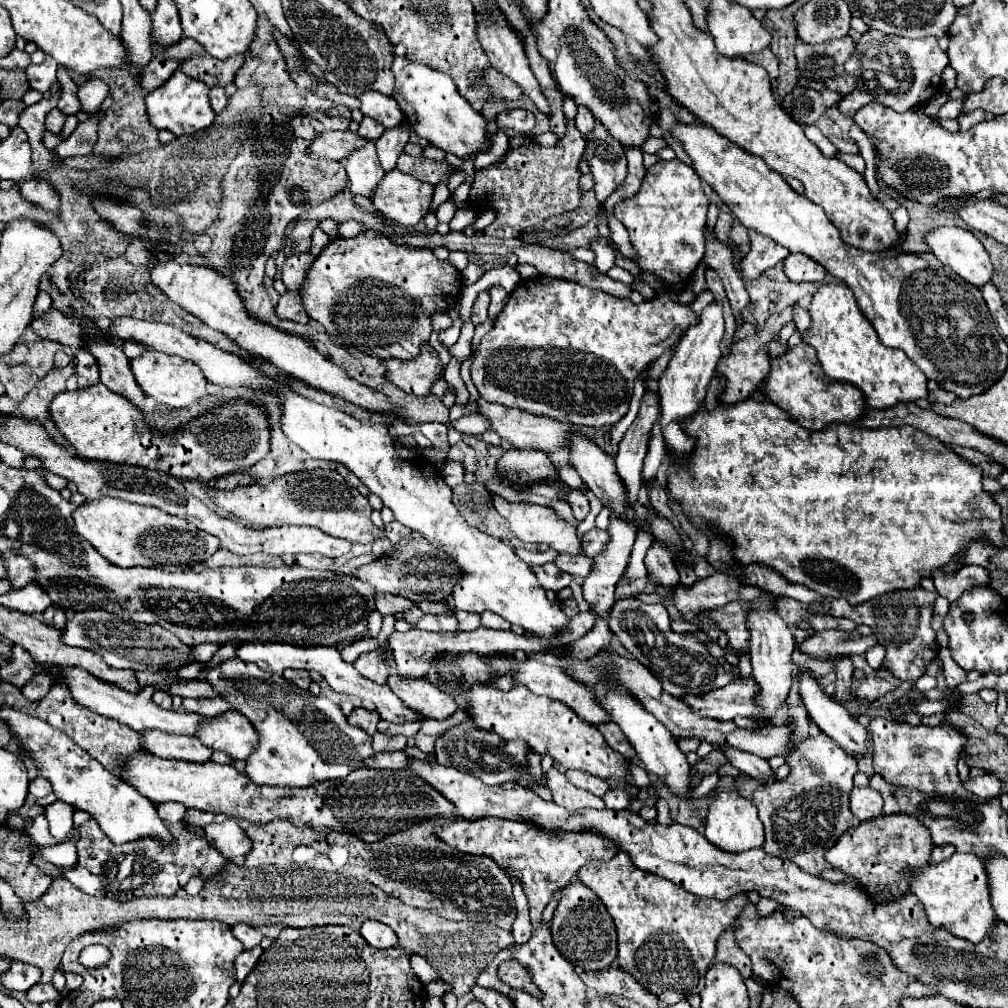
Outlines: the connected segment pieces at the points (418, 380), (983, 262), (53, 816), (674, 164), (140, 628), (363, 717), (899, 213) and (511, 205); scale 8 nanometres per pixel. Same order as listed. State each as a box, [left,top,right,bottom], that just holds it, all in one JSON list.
[[385,343,443,397],[927,227,993,287],[45,801,73,840],[615,159,709,285],[63,609,189,673],[347,709,379,735],[892,206,910,232],[469,123,585,239]]

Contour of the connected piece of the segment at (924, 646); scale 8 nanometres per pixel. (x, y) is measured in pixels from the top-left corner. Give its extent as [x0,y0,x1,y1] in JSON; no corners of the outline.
[777,587,937,683]

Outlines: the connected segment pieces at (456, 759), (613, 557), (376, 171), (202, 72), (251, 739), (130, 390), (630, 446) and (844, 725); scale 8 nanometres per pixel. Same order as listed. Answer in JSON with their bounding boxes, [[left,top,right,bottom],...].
[[435,725,531,785],[583,515,635,617],[345,143,385,197],[181,53,245,89],[199,711,257,759],[89,335,147,411],[615,389,659,501],[795,671,869,757]]

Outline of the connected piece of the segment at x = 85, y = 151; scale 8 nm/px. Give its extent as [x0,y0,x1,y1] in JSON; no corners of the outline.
[55,113,99,157]

